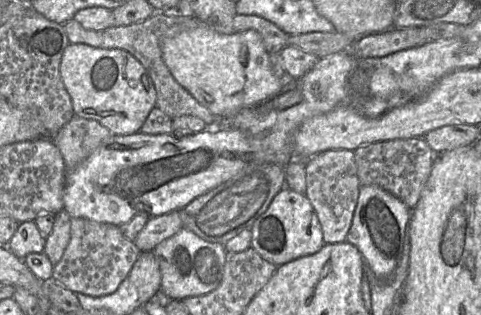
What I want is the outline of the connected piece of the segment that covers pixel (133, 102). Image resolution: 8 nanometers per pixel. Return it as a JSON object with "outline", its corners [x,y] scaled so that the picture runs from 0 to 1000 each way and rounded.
{"outline":[[[146,137],[127,187],[125,241],[148,311],[154,368],[198,381],[235,429],[272,429],[289,419],[312,352],[324,340],[324,286],[306,222],[274,171],[256,156]]]}

